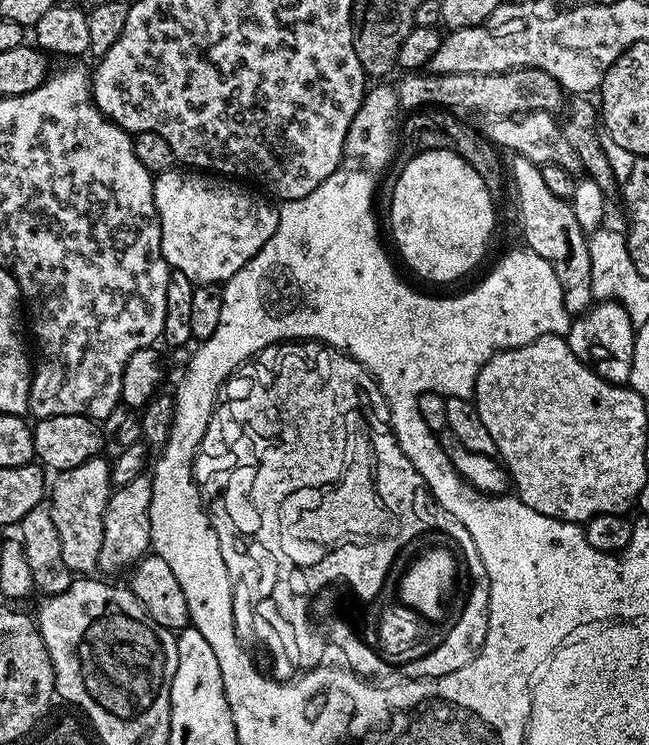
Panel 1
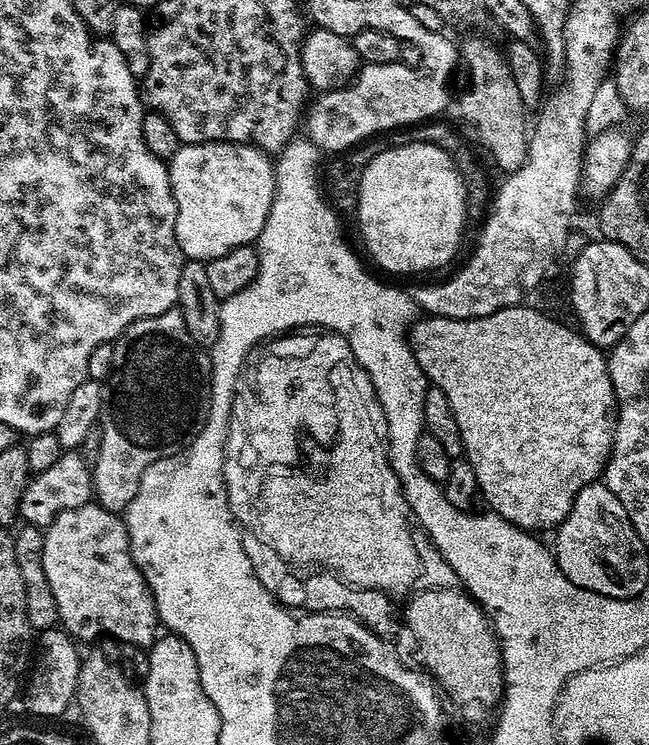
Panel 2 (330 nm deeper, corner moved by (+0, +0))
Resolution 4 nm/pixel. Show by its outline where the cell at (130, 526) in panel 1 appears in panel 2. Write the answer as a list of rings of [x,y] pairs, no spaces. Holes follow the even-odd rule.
[[[179,307],[134,322],[114,341],[112,349],[114,358],[104,388],[104,405],[100,411],[102,450],[98,450],[98,462],[91,465],[92,490],[95,503],[120,514],[130,506],[130,502],[134,502],[142,474],[146,474],[154,462],[186,450],[190,442],[202,434],[208,417],[208,399],[212,393],[212,373],[209,357],[190,338]]]

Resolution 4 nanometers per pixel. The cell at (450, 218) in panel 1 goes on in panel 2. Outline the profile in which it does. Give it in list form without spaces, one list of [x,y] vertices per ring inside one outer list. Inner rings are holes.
[[[407,143],[377,151],[356,190],[354,215],[378,267],[388,272],[428,272],[455,258],[468,220],[468,195],[446,150],[433,144]]]

